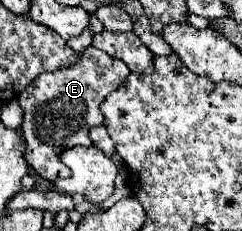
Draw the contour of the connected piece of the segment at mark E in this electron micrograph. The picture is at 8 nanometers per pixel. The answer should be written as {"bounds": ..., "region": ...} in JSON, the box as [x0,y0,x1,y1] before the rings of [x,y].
{"bounds":[19,45,131,183],"region":[[[91,45],[81,53],[79,65],[63,71],[41,73],[21,91],[19,105],[25,113],[21,133],[27,141],[29,165],[39,177],[51,183],[69,177],[69,167],[61,163],[59,155],[75,145],[91,145],[89,129],[93,125],[105,125],[105,117],[99,105],[111,91],[125,83],[129,73],[131,71],[123,61]]]}

